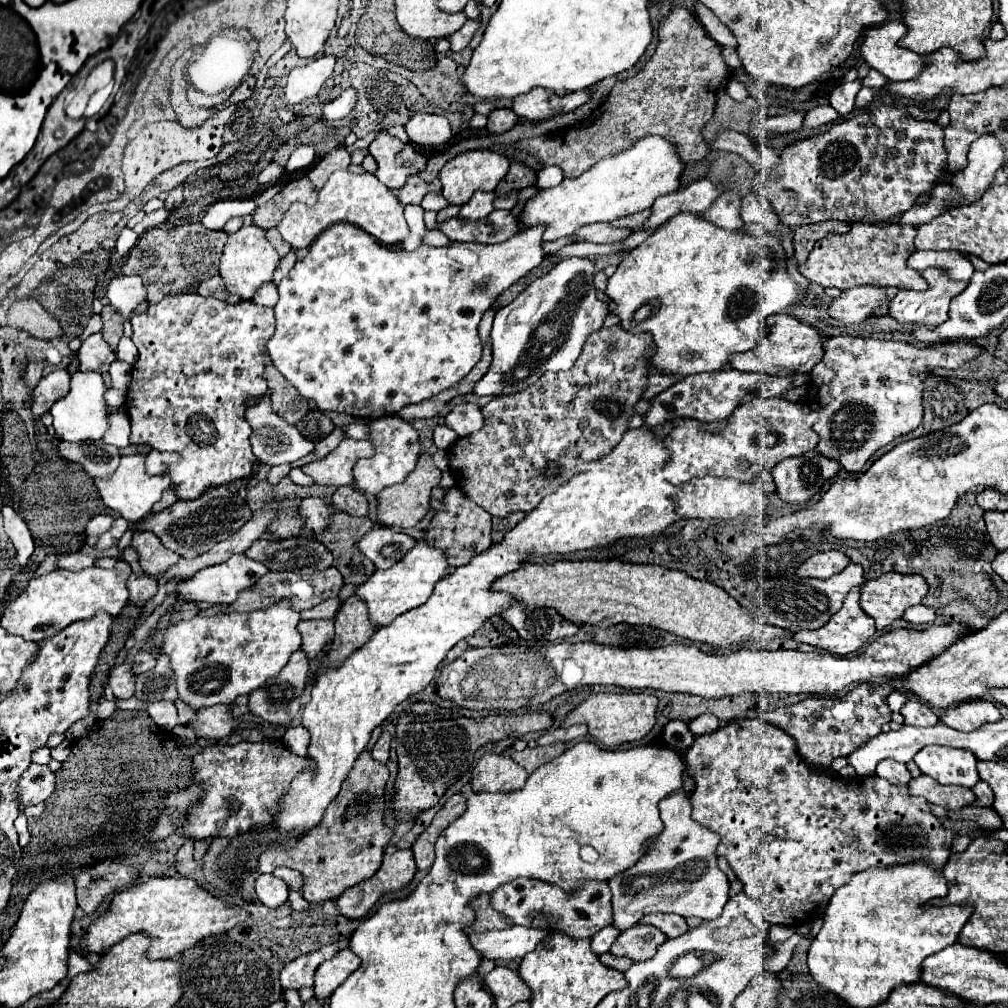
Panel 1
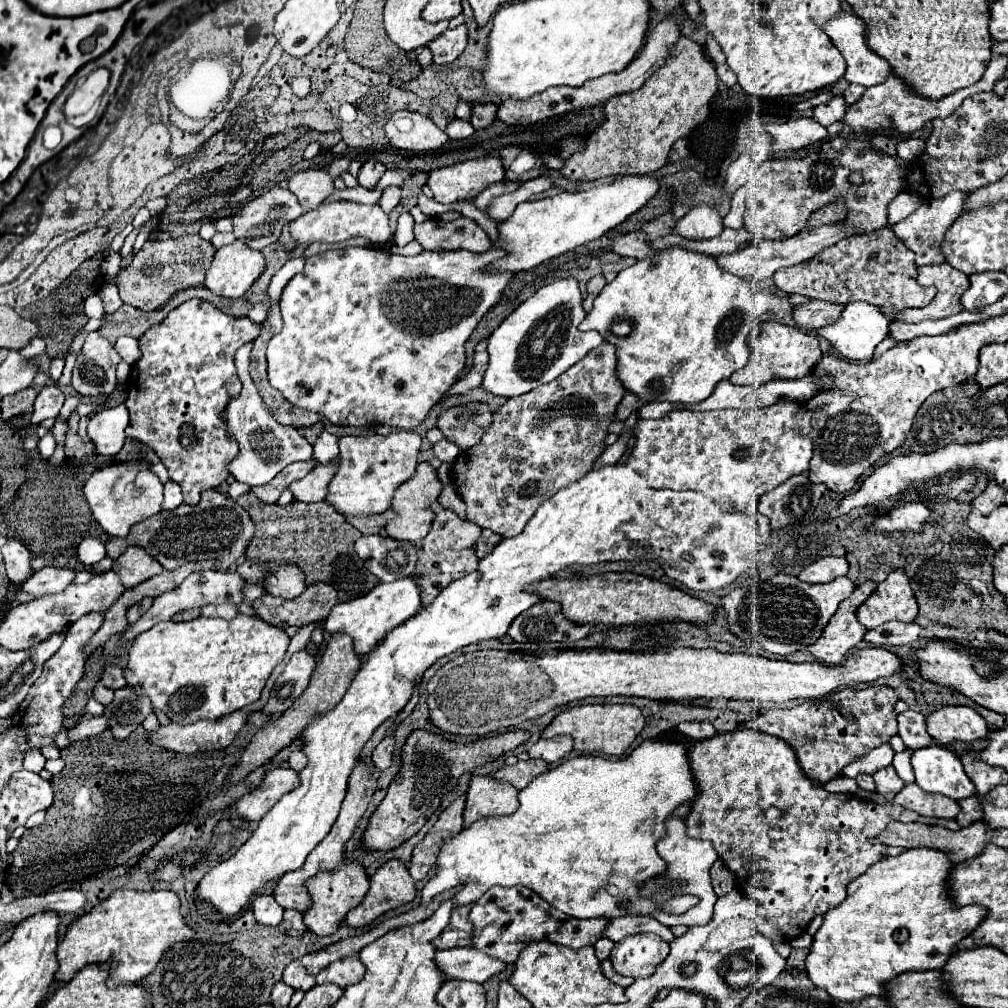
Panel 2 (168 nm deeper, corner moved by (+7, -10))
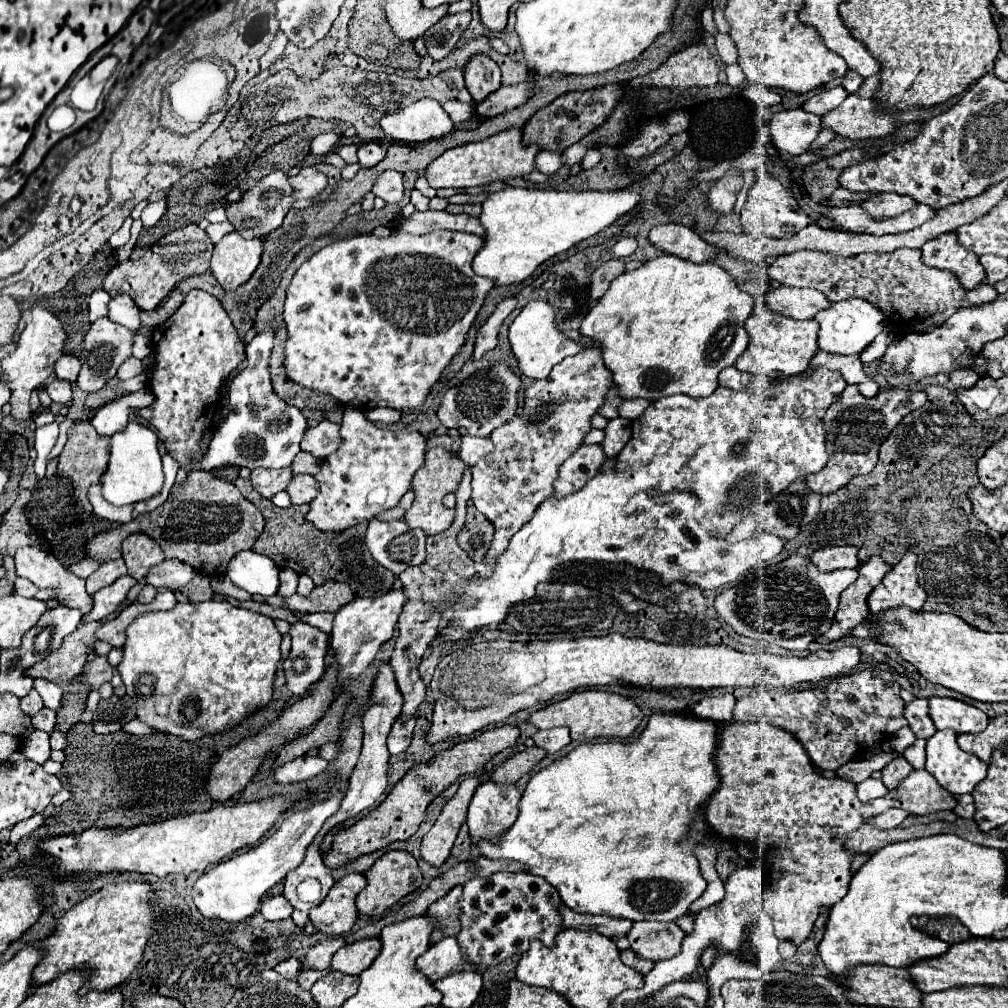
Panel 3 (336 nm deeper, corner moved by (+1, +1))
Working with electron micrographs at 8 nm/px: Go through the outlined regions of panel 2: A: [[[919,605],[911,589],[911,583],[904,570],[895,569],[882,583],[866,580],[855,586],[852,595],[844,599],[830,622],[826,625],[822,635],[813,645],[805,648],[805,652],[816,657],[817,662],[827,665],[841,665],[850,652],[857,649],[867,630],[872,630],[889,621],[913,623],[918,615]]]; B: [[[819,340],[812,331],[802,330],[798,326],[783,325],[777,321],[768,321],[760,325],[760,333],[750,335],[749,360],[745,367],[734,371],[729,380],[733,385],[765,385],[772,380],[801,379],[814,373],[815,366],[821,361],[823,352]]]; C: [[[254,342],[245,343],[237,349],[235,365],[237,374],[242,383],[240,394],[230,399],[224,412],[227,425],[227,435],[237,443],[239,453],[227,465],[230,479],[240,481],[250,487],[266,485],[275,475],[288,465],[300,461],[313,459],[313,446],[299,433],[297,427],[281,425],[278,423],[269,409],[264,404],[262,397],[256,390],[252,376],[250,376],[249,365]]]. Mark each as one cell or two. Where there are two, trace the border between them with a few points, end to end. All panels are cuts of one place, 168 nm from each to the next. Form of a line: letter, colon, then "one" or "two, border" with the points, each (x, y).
A: two, border (877, 584), (855, 611), (857, 620), (867, 629)
B: one
C: one

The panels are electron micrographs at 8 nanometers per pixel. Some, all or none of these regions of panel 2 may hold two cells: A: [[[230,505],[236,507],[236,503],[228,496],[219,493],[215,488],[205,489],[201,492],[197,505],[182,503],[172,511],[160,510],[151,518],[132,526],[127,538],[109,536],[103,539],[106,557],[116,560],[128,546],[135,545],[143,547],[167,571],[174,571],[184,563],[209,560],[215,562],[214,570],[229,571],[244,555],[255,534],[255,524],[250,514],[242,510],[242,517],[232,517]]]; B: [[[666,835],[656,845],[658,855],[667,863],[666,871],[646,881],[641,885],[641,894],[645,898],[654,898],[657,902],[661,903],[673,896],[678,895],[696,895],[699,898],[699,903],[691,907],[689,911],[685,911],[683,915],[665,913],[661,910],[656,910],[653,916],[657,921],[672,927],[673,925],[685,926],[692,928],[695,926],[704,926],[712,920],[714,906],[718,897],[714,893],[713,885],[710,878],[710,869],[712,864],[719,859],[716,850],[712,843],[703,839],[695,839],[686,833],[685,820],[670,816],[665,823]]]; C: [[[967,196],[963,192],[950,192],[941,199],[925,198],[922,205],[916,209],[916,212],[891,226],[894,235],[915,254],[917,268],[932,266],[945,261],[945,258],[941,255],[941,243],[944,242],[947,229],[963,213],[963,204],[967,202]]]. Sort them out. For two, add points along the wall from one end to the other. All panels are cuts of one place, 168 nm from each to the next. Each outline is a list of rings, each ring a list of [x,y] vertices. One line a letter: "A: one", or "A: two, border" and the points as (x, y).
A: one
B: one
C: one

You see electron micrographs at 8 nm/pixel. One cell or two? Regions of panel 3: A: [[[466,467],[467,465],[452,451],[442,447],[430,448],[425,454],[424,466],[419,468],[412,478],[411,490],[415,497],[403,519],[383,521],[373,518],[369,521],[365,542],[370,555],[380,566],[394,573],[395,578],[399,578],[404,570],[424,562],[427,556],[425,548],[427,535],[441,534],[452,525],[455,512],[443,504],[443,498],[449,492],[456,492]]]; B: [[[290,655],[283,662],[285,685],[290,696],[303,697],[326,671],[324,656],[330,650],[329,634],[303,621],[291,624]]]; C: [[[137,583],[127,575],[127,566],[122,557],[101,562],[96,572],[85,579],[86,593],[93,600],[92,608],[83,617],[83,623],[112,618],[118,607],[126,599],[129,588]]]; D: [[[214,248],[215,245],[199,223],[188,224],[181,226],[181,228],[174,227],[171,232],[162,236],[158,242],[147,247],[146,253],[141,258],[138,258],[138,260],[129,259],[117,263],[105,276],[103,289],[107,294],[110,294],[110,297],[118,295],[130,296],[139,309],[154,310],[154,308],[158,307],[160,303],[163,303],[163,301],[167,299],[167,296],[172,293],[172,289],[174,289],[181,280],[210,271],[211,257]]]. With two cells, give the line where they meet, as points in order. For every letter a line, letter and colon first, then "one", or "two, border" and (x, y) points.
A: two, border (403, 519), (410, 527), (418, 527), (427, 534)
B: one
C: two, border (126, 575), (121, 575), (112, 583), (98, 589), (91, 596)
D: one

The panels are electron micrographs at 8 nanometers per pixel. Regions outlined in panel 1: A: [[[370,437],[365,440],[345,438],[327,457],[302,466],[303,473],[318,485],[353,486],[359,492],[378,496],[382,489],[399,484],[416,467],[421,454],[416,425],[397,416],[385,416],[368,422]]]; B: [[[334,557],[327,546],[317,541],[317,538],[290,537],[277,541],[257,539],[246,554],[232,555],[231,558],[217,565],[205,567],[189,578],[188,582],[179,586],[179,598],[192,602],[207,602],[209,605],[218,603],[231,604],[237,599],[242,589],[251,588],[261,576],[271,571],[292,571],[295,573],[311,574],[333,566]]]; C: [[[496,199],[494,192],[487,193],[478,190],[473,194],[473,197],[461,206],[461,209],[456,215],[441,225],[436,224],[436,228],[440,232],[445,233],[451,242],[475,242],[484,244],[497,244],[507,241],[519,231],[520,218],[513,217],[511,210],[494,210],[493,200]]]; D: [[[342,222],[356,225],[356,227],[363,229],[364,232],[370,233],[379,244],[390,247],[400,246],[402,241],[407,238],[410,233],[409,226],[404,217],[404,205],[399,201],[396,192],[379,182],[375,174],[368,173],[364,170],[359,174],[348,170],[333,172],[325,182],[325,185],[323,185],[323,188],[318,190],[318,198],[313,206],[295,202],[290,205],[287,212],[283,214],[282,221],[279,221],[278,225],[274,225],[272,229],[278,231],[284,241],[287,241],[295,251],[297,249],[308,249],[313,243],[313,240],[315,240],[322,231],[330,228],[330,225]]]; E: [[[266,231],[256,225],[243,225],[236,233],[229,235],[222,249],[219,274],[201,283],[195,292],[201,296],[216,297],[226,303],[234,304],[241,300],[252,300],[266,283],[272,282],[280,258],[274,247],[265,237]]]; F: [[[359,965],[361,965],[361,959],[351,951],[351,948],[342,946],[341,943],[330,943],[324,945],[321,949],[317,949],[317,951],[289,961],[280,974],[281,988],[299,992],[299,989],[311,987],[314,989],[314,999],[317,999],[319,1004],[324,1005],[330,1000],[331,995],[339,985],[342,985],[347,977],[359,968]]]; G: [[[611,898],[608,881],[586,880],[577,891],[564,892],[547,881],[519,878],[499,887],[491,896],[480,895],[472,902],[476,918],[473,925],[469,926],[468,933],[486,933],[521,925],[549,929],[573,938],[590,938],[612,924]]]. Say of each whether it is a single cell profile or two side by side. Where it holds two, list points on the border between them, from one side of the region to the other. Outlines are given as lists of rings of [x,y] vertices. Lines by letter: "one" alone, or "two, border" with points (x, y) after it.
A: two, border (370, 437), (375, 452), (370, 456), (361, 458), (354, 464), (352, 467), (352, 485)
B: two, border (246, 553), (250, 558), (260, 560), (268, 569)
C: two, border (494, 210), (480, 220), (466, 221), (456, 217)
D: one
E: two, border (219, 273), (223, 281), (223, 287), (241, 299)
F: two, border (341, 945), (338, 950), (314, 971), (312, 988)
G: two, border (491, 896), (491, 905), (512, 924)

